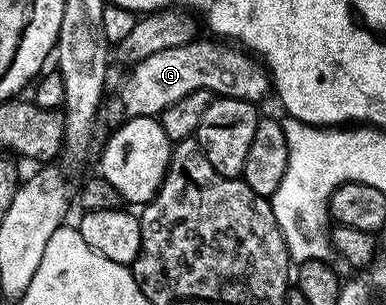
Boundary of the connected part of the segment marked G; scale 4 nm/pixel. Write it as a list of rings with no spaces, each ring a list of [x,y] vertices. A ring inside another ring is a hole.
[[[197,38],[191,40],[189,44],[174,46],[170,50],[158,50],[158,54],[150,54],[142,62],[131,65],[128,76],[128,85],[120,92],[120,104],[124,107],[124,116],[131,118],[133,116],[155,116],[159,117],[178,98],[186,98],[194,90],[206,90],[215,94],[217,97],[229,96],[239,100],[250,100],[260,102],[267,92],[270,92],[270,73],[263,63],[258,62],[255,55],[249,54],[245,49],[239,46],[233,46],[228,42],[221,42],[216,38]]]

